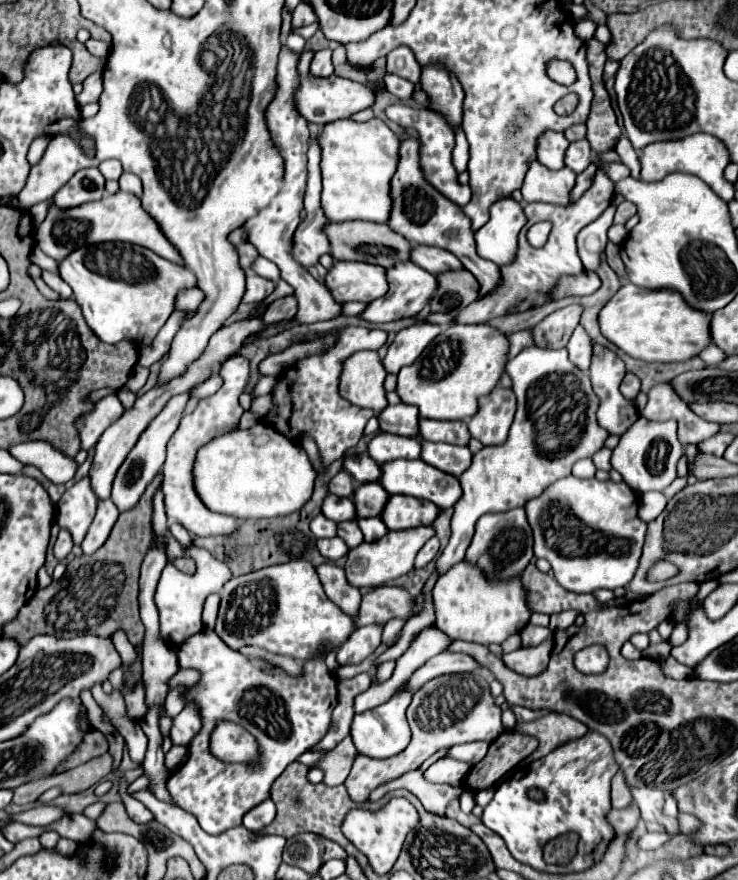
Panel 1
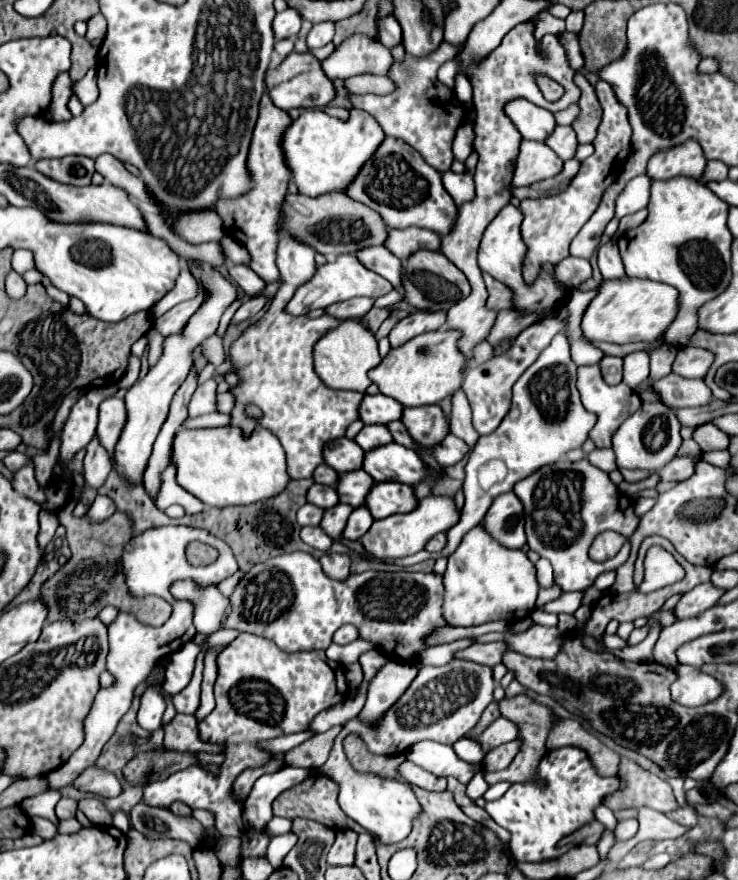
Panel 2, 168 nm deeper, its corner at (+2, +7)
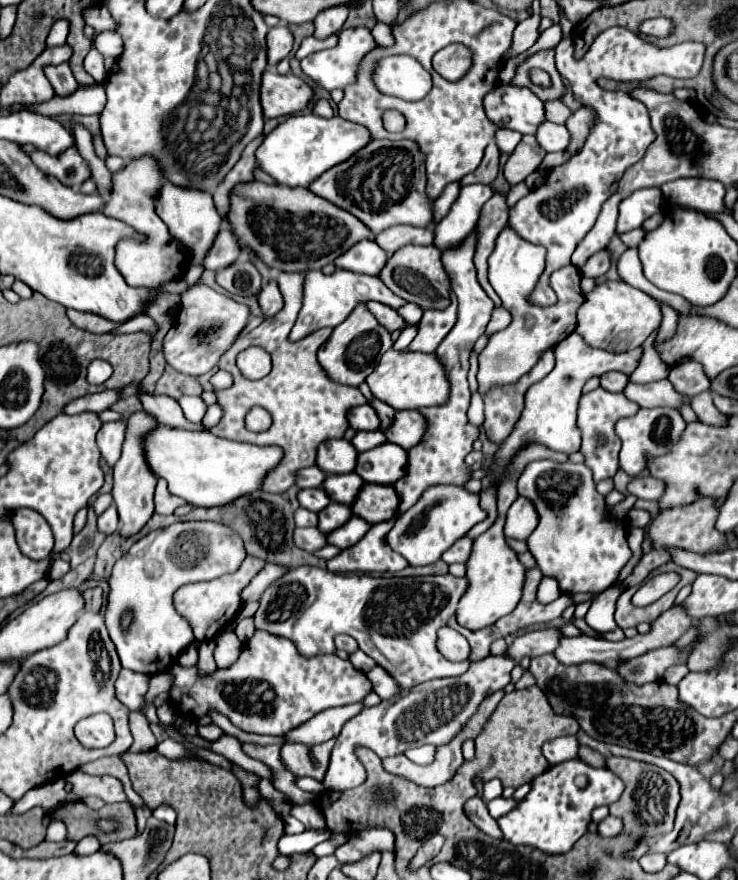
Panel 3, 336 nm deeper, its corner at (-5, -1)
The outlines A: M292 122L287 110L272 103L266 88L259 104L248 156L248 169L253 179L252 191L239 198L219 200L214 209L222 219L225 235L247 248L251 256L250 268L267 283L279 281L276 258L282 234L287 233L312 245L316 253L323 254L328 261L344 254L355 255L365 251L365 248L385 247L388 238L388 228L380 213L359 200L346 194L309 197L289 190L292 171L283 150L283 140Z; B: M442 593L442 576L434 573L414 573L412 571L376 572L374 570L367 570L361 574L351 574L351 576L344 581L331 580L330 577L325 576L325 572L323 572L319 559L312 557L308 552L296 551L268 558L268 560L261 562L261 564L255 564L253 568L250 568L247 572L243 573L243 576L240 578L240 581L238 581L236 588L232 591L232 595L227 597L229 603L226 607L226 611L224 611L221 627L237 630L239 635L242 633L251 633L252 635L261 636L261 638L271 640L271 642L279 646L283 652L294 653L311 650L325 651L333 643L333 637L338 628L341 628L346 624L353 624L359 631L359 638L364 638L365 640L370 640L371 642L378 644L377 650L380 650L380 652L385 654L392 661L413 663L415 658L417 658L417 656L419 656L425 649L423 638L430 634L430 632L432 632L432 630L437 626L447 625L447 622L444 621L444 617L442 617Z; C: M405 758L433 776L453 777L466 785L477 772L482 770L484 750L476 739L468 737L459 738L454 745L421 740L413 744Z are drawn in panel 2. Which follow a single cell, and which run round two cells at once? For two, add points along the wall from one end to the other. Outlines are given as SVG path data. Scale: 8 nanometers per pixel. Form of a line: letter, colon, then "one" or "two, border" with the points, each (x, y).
A: two, border (291, 191), (285, 196), (282, 207), (283, 220), (280, 225), (282, 233)
B: one
C: two, border (453, 745), (453, 751), (461, 759), (471, 765), (480, 765)

